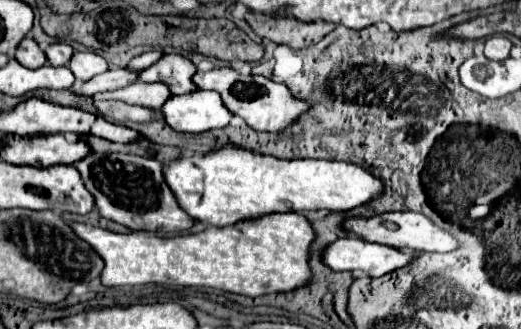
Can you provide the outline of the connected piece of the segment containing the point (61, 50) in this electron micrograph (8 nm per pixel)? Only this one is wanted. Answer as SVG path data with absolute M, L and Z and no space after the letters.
M53 43L45 49L45 53L47 53L47 59L53 67L65 67L65 65L69 65L75 51L69 43Z

